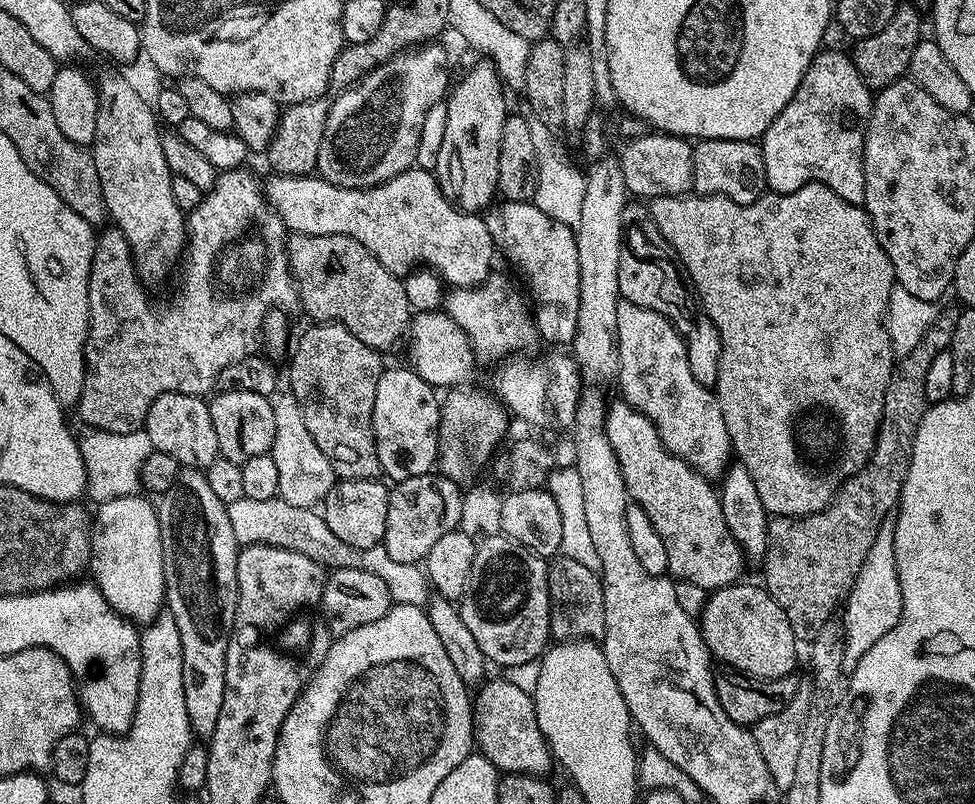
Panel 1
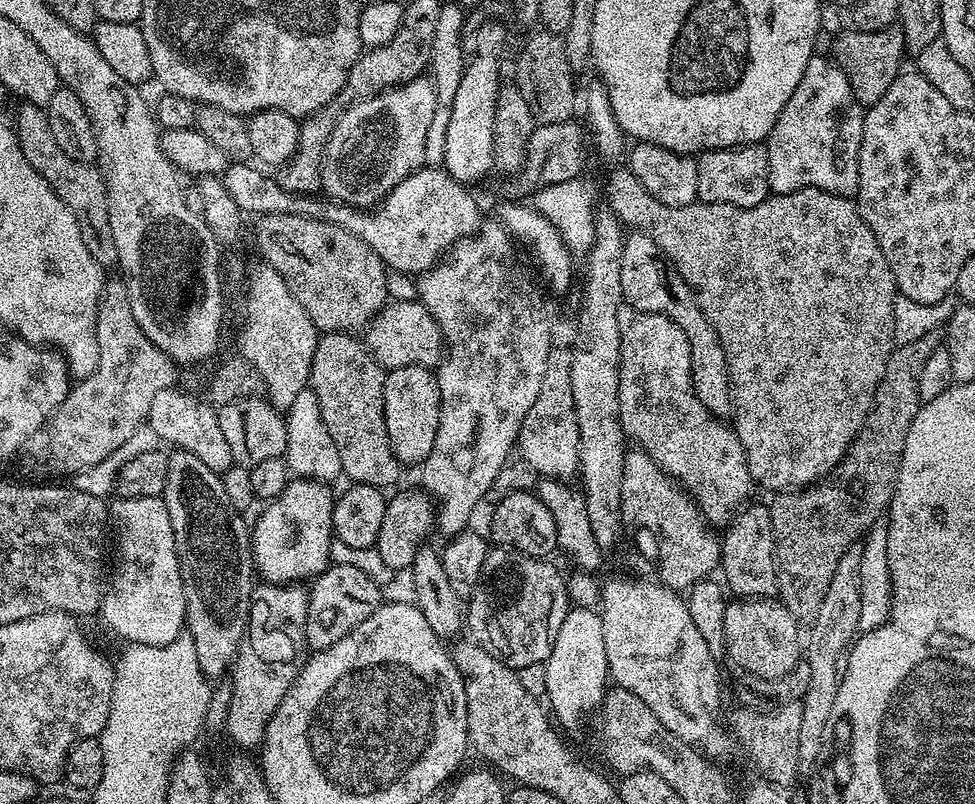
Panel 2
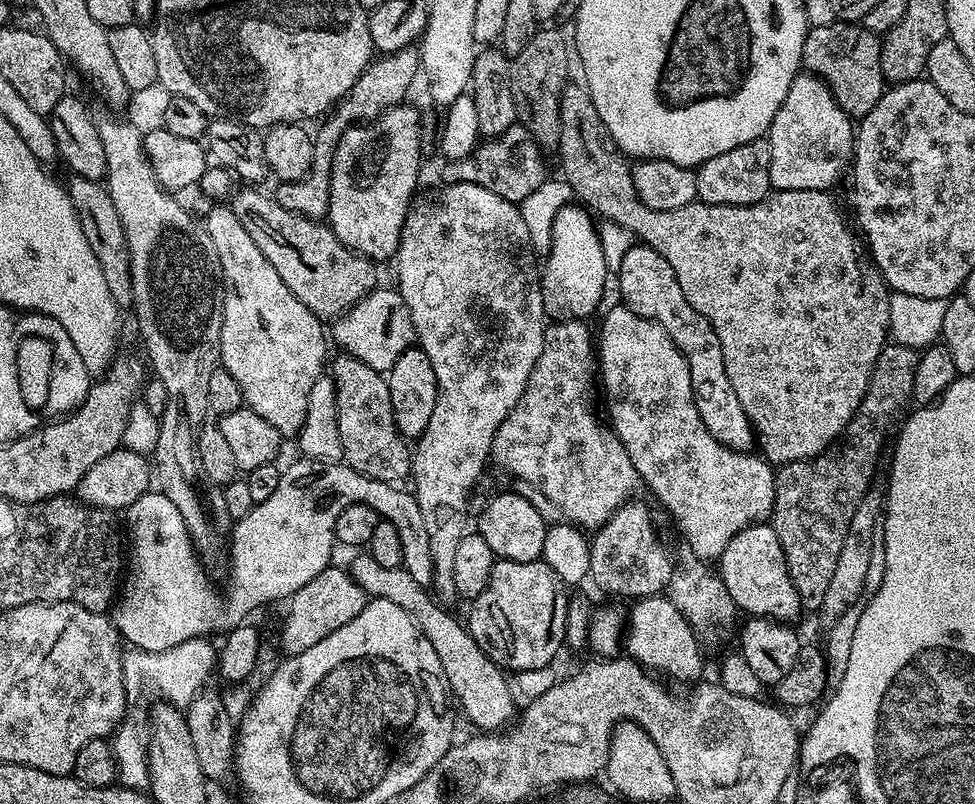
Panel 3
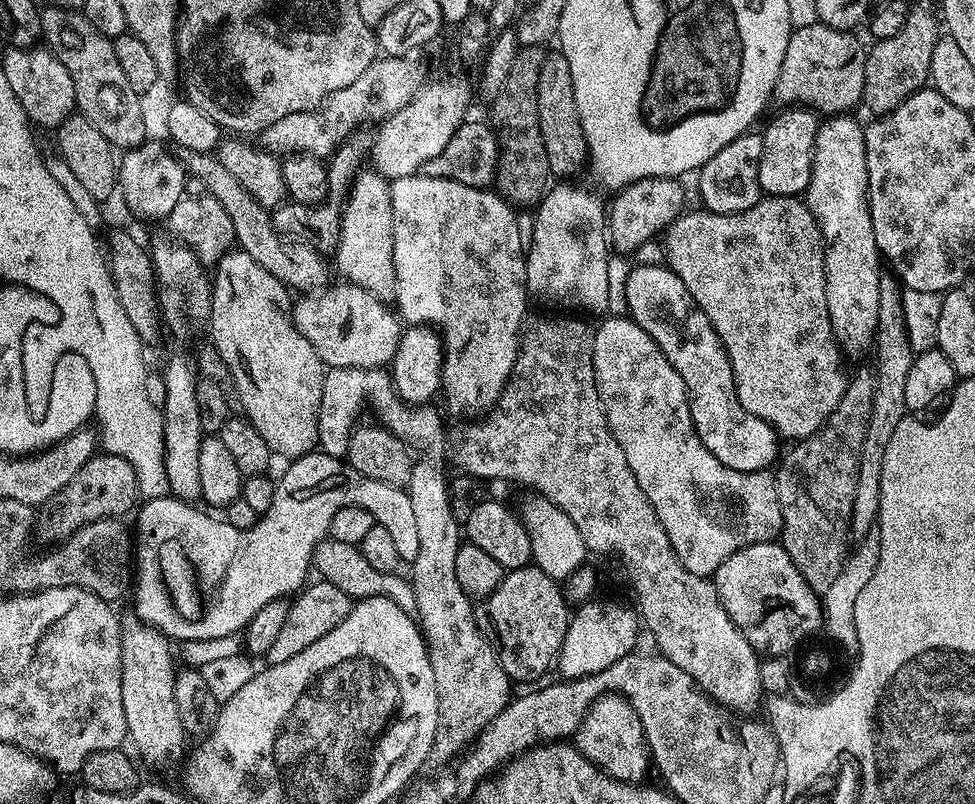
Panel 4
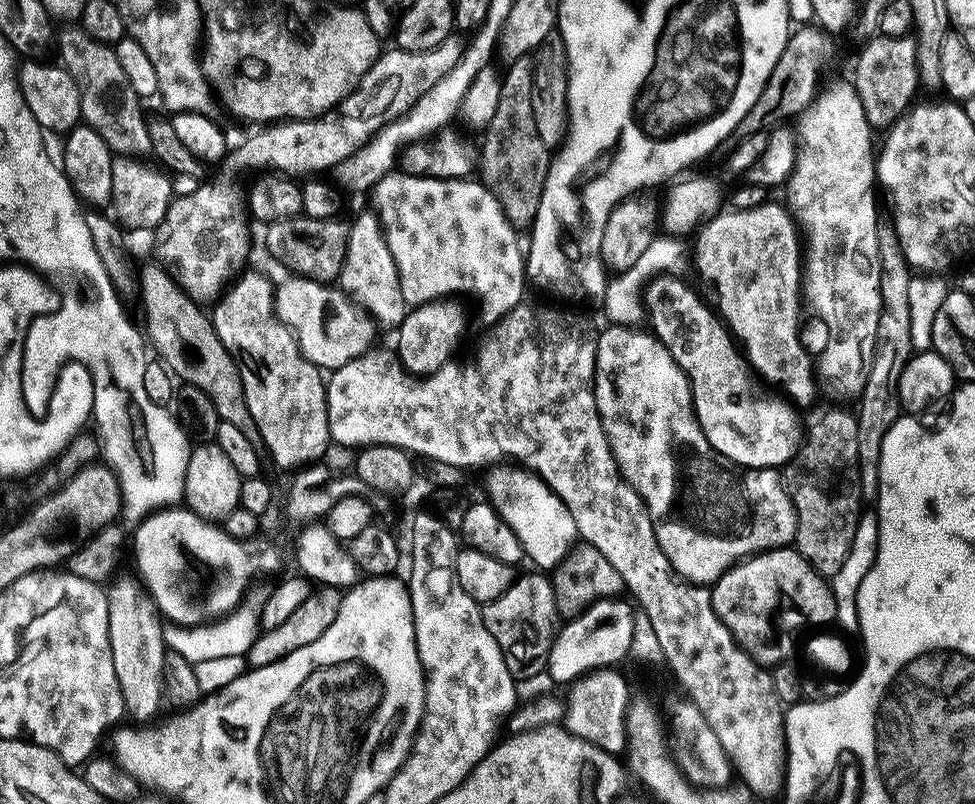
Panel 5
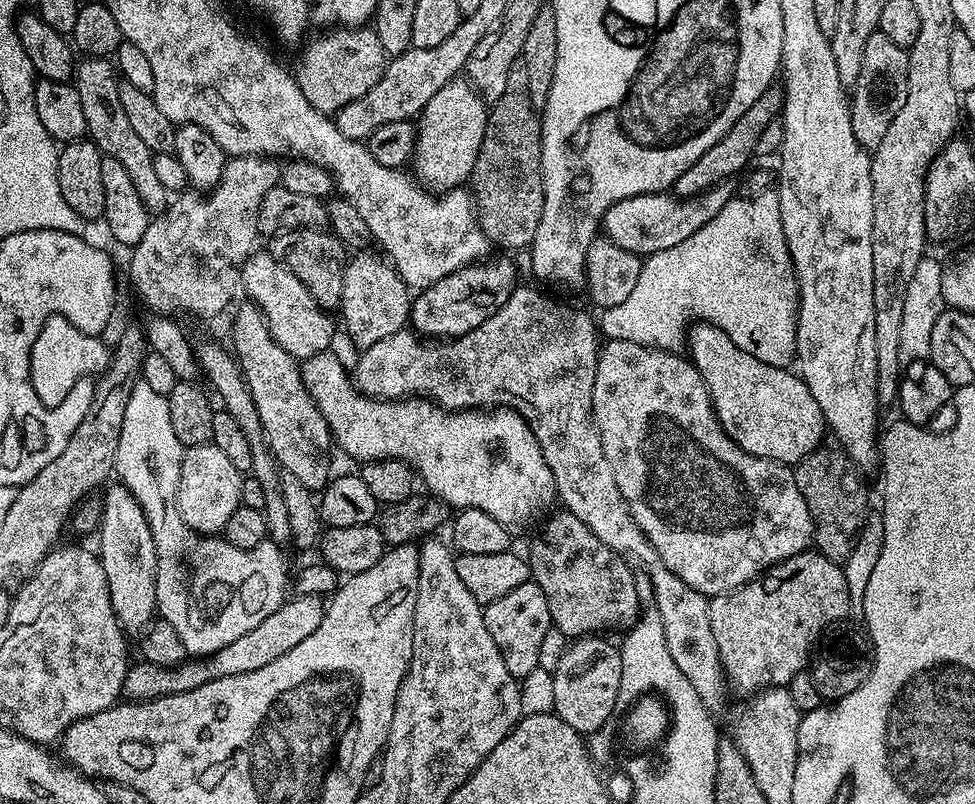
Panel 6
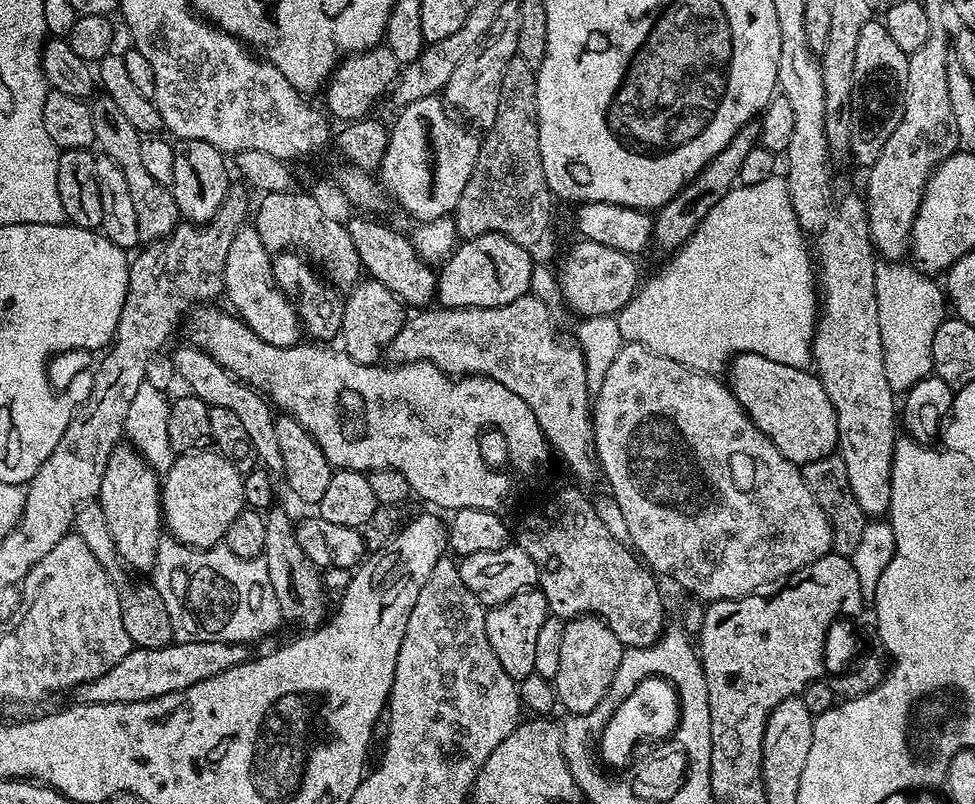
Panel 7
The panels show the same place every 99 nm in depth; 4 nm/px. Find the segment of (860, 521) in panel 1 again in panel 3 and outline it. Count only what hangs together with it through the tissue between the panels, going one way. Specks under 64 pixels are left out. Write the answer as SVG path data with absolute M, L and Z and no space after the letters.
M895 342L885 343L866 394L840 439L824 452L817 452L814 458L779 465L776 505L772 507L770 523L784 547L786 566L801 609L820 609L826 590L830 590L830 577L838 563L842 538L846 538L846 526L850 526L858 502L862 502L868 487L877 479L876 467L880 464L888 427L897 423L896 415L912 400L914 370L919 361L917 349Z

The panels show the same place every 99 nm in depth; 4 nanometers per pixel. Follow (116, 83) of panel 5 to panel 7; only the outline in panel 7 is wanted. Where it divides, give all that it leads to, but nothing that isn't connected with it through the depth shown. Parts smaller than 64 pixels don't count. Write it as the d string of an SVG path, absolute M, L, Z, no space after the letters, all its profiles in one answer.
M100 94L91 101L92 117L94 118L94 138L96 139L95 147L101 153L110 158L114 158L114 162L118 162L118 166L122 166L122 174L126 174L126 186L130 189L130 198L134 202L134 214L138 217L138 234L141 241L145 245L156 243L158 240L165 240L166 237L176 229L177 224L181 223L182 217L178 206L174 202L174 194L171 187L162 185L158 179L146 170L142 162L142 133L134 130L133 124L122 115L120 107L114 103L114 98Z

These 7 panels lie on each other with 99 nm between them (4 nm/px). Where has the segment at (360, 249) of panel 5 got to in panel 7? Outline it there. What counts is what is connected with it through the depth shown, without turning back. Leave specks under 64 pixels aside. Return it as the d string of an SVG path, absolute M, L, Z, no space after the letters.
M371 278L361 279L360 283L347 293L344 300L342 330L339 334L339 339L344 340L342 351L350 358L354 358L354 362L376 364L379 356L385 355L395 335L402 330L406 319L404 311L406 311L405 303L382 282Z

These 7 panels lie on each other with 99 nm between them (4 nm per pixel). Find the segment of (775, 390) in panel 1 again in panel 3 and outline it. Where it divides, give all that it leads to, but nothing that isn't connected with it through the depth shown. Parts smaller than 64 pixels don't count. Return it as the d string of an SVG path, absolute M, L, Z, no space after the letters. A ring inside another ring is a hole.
M575 82L565 84L560 95L560 138L558 141L560 164L564 167L562 176L572 188L573 197L581 205L591 209L593 213L601 212L602 215L600 216L605 221L612 221L629 228L635 239L649 245L654 250L658 250L663 256L666 256L669 252L674 252L676 260L672 269L675 277L678 278L678 286L682 286L682 294L686 294L686 302L690 302L690 306L694 306L694 310L698 310L698 314L702 314L702 318L706 318L710 322L710 326L714 326L716 343L720 345L720 353L726 354L725 365L733 366L733 364L737 364L737 368L733 367L728 373L730 386L734 386L734 390L738 394L738 402L742 406L742 410L748 415L749 422L752 423L755 435L758 437L758 448L761 448L759 451L762 453L763 459L773 466L779 466L790 462L798 462L799 460L809 460L814 458L817 452L827 450L831 444L835 444L840 439L840 435L846 430L850 418L854 418L854 414L866 394L868 384L872 381L872 371L878 362L878 354L884 349L884 345L890 336L888 330L890 289L881 280L879 272L875 270L864 272L864 264L860 261L860 248L856 245L857 233L855 231L852 233L844 225L844 216L840 213L839 206L832 198L833 193L828 190L819 192L811 192L810 190L786 190L782 192L776 190L771 193L773 196L765 195L757 200L755 204L702 204L693 202L682 206L678 210L658 212L652 210L636 197L629 161L625 159L615 142L612 141L612 135L606 130L602 118L598 118L598 110L594 110L594 102L590 98L587 87L577 84ZM757 275L766 276L766 288L768 290L764 292L764 288L760 288L760 304L752 304L752 308L760 308L760 316L756 316L756 320L760 320L760 354L748 354L754 348L754 342L746 342L748 340L746 338L746 334L748 334L746 328L750 326L750 316L746 316L746 314L750 314L750 312L748 312L748 306L746 306L744 288L734 288L734 282L744 284L744 277L756 280Z

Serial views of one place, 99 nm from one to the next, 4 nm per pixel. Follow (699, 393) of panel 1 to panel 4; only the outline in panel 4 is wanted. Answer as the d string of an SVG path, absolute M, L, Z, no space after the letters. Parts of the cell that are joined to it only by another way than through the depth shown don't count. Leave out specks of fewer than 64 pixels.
M609 315L604 319L608 320L602 321L600 325L598 323L595 325L592 337L592 365L596 371L596 389L604 407L604 417L608 423L608 428L612 431L613 438L620 443L624 451L633 478L646 494L648 501L651 502L652 509L656 511L658 522L662 526L662 530L666 532L666 538L670 542L674 554L682 562L682 566L686 566L686 570L690 570L690 574L711 577L720 569L722 562L726 562L726 558L730 558L730 554L734 554L751 544L767 544L775 541L779 537L776 535L779 534L780 527L784 524L784 512L780 509L781 493L774 483L773 473L768 470L739 472L730 466L726 466L718 458L714 458L714 454L710 454L710 450L696 433L696 427L692 421L692 407L688 404L688 391L684 385L684 380L678 374L678 370L674 370L672 363L662 354L662 350L654 342L654 338L650 338L650 334L646 334L646 330L642 330L642 326L635 324L627 315Z

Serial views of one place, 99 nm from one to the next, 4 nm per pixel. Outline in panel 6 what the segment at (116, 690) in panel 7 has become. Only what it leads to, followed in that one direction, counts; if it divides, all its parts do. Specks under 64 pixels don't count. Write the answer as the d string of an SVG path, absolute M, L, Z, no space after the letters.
M300 594L295 598L297 600L285 599L274 614L262 618L262 622L258 622L258 626L254 626L254 630L246 630L246 634L242 634L242 638L234 638L227 644L223 644L206 658L209 660L188 658L184 663L176 664L173 668L151 664L145 659L141 659L140 664L133 663L124 676L123 695L132 702L156 700L160 696L177 696L183 692L194 690L211 680L221 680L227 676L237 676L238 674L250 674L254 670L262 670L262 666L270 666L270 662L282 658L282 654L286 654L290 650L294 650L294 646L298 646L298 642L306 642L306 638L310 638L310 634L314 634L314 630L318 630L324 617L326 604L319 595Z

